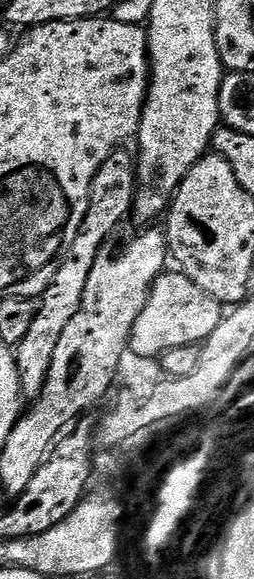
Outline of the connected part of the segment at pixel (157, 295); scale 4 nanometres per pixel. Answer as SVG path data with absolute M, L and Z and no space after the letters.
M162 272L155 280L147 296L147 304L143 304L143 312L139 312L139 320L135 320L135 328L129 338L128 349L141 360L156 359L171 348L197 346L205 342L223 317L221 303L207 296L203 288L196 286L185 274L169 273Z

